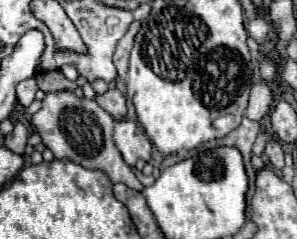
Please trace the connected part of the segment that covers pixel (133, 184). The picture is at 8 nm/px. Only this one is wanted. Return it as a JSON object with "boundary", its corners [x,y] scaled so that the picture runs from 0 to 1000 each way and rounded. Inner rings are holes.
{"boundary":[[[232,381],[158,389],[158,406],[145,414],[145,448],[111,481],[104,515],[138,565],[145,607],[178,632],[185,665],[239,665],[259,690],[279,690],[286,707],[360,724],[360,741],[374,741],[374,766],[421,766],[428,782],[461,799],[481,791],[475,757],[414,674],[401,623],[380,598],[380,523],[387,523],[380,490],[360,464],[347,464],[327,439],[327,423],[266,414],[253,389]]]}

